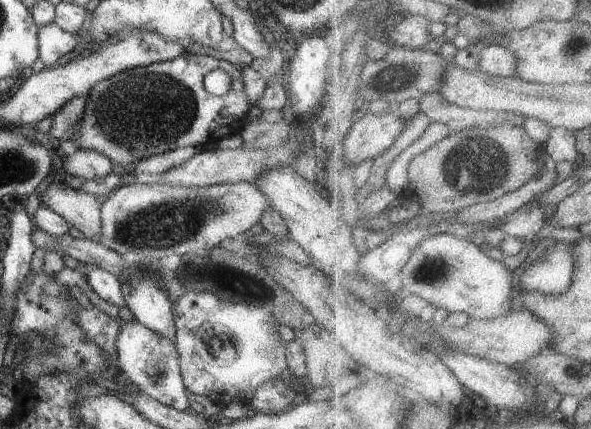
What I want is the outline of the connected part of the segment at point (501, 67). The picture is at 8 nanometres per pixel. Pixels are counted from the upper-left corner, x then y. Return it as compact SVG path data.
M486 45L482 56L481 71L503 77L518 76L518 57L506 45Z

